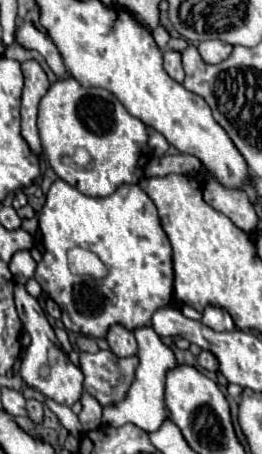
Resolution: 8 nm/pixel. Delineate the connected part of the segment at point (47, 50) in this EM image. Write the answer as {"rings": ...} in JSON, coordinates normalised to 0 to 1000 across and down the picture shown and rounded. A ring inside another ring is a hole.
{"rings":[[[115,46],[69,51],[69,59],[61,59],[61,90],[69,90],[92,108],[145,112],[145,117],[183,134],[183,143],[198,148],[198,156],[206,156],[229,174],[252,174],[260,156],[252,156],[252,148],[244,148],[244,134],[237,134],[237,121],[229,121],[221,104],[214,104],[206,90],[198,90],[168,68],[153,68],[130,51],[115,51]]]}

